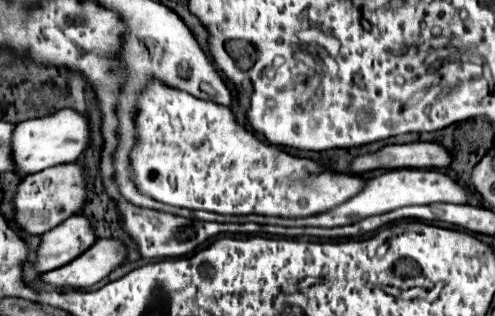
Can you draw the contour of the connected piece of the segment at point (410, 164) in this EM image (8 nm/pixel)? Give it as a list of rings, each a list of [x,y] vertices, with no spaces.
[[[412,142],[402,146],[384,146],[376,154],[358,156],[352,160],[352,172],[362,174],[374,168],[448,168],[452,162],[452,154],[438,142]]]

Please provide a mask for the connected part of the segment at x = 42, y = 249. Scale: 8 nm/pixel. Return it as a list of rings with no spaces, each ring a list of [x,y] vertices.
[[[76,214],[62,222],[60,226],[52,228],[50,232],[42,234],[42,244],[38,246],[38,272],[48,272],[60,268],[82,252],[86,252],[96,242],[96,232],[92,220]]]

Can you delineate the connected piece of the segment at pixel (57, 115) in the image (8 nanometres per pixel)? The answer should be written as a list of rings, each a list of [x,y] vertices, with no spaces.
[[[62,108],[50,116],[34,118],[20,122],[14,130],[12,138],[12,152],[16,160],[16,174],[28,176],[40,172],[50,166],[58,166],[64,162],[76,162],[90,144],[90,122],[86,116],[72,108]]]

